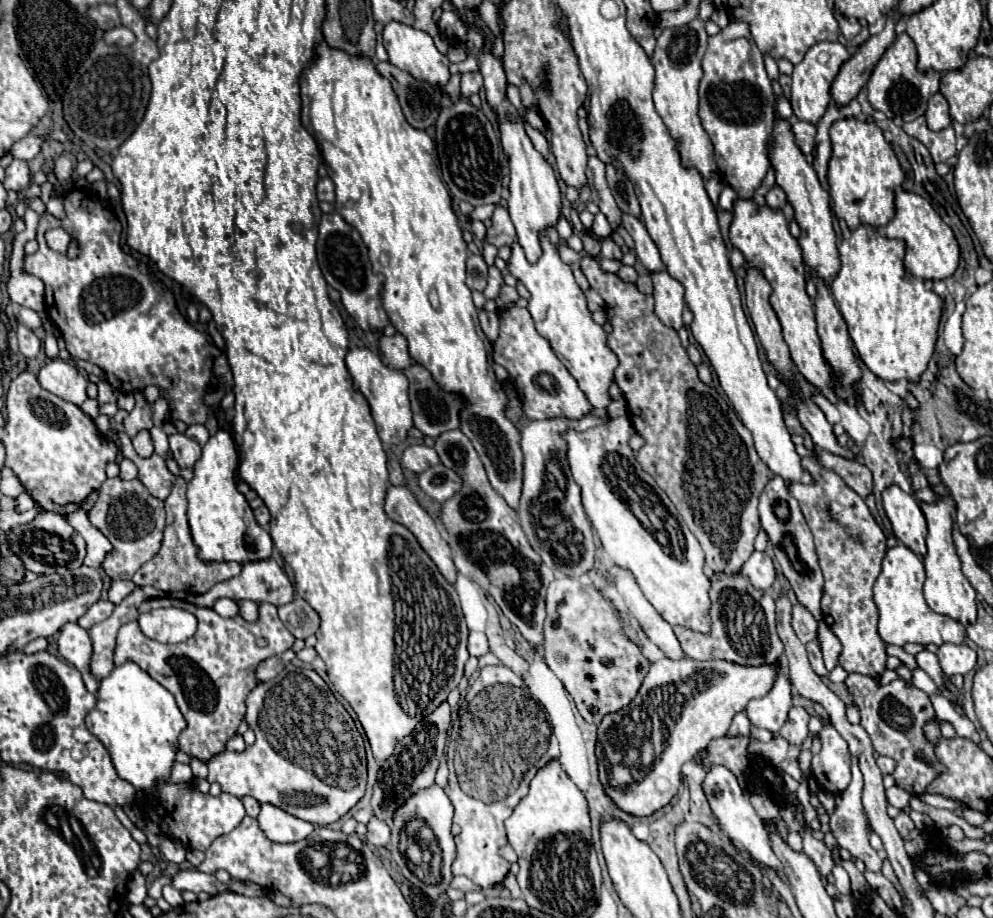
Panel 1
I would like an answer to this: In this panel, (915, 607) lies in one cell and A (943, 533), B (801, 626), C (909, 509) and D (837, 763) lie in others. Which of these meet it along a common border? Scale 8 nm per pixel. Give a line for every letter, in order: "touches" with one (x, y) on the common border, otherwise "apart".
A: touches (929, 605)
B: apart
C: touches (911, 550)
D: apart

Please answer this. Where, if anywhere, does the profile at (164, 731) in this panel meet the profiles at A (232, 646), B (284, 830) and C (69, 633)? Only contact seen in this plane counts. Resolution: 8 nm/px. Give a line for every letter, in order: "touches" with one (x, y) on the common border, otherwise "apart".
A: touches (165, 688)
B: apart
C: touches (98, 686)

